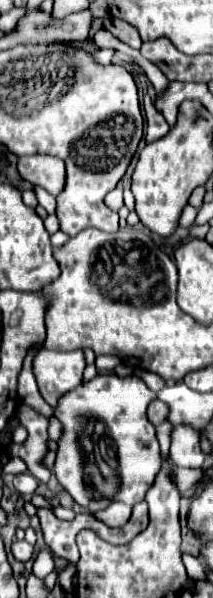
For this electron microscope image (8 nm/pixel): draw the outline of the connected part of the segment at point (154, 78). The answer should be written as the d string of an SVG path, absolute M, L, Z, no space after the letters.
M121 41L120 43L124 45L124 49L120 49L119 52L127 54L134 59L135 63L143 69L148 80L153 85L156 91L156 97L160 96L168 86L169 80L167 77L160 71L160 69L158 69L158 67L156 67L156 65L144 59L139 50L132 49Z

